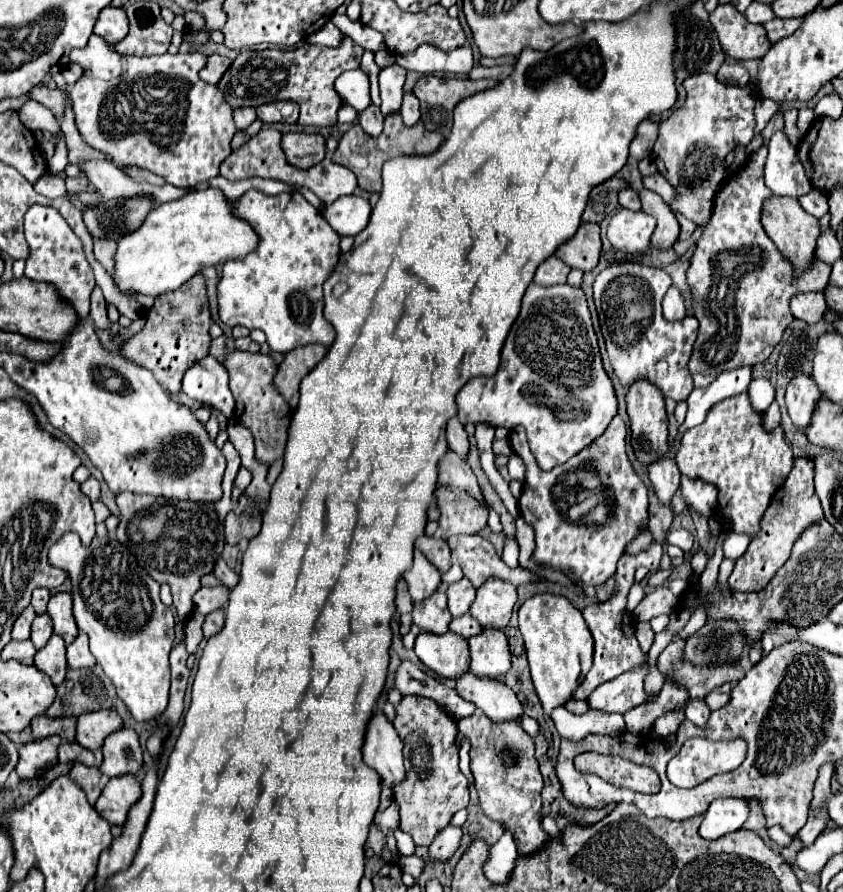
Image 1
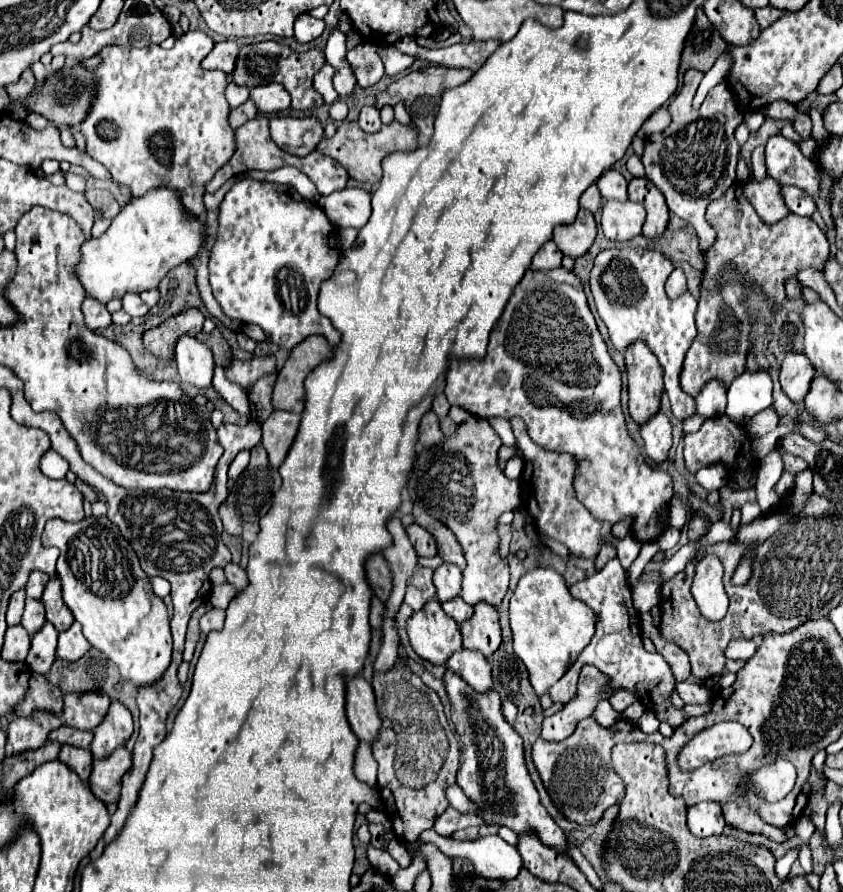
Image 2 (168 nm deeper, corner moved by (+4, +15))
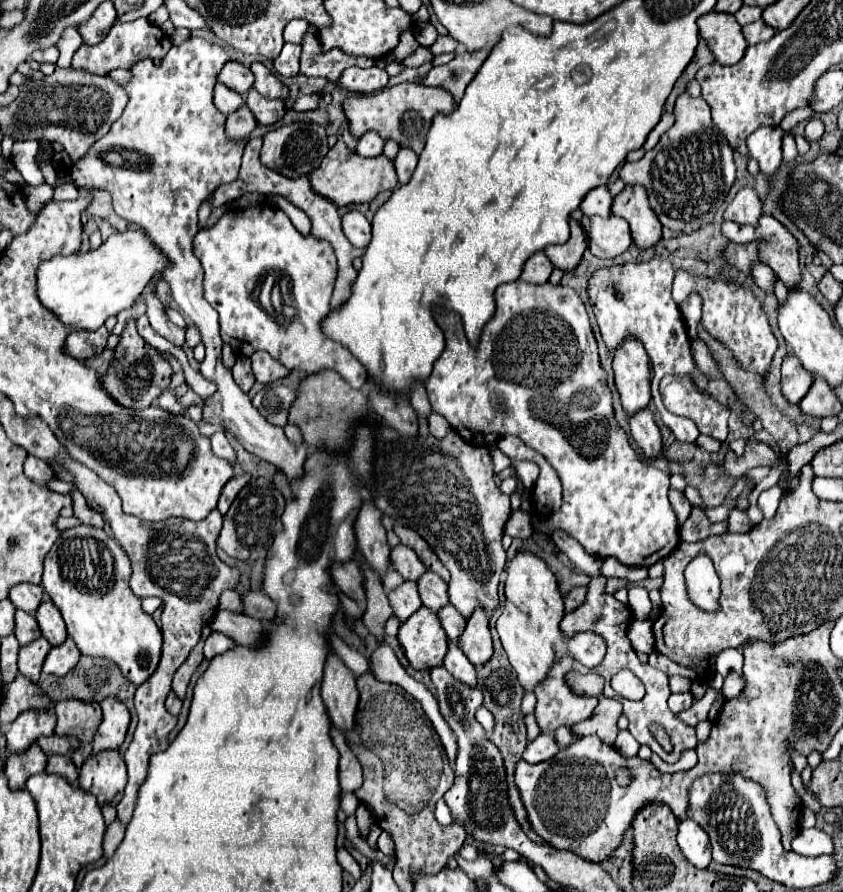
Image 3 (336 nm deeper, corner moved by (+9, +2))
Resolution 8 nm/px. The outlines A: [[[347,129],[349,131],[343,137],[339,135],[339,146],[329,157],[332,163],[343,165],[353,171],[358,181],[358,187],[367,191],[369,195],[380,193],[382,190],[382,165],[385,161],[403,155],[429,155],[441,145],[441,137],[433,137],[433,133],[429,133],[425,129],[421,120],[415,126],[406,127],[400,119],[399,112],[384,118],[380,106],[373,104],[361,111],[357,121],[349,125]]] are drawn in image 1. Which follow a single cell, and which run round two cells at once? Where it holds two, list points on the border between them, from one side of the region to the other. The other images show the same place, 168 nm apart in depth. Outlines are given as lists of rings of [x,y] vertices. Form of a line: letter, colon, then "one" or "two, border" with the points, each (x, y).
A: two, border (384, 118), (383, 128), (375, 137), (368, 136), (357, 122)

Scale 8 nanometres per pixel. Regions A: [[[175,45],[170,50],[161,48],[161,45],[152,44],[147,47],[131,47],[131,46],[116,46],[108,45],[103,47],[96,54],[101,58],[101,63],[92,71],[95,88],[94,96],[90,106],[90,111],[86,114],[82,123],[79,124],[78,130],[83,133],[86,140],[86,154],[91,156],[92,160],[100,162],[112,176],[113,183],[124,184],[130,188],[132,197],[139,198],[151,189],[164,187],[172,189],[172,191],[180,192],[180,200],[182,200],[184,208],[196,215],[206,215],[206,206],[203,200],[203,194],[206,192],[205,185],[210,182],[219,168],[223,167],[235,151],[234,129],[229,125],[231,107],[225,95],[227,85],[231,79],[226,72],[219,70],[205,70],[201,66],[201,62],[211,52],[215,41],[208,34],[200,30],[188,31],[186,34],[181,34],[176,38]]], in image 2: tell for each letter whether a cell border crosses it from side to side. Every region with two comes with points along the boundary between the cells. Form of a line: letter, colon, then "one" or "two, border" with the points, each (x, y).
A: one

